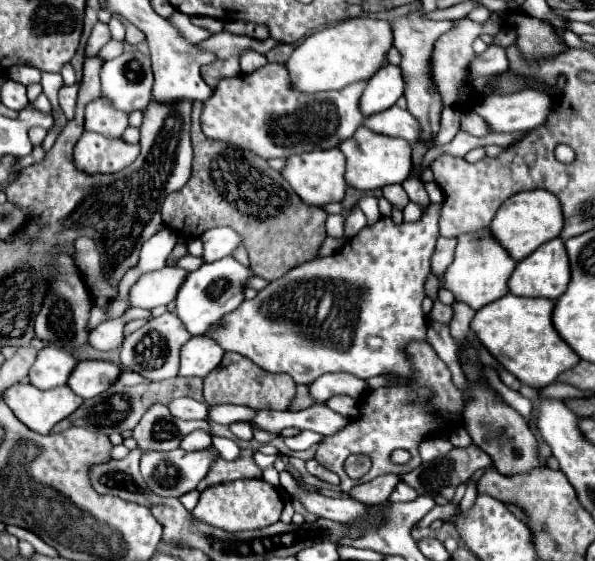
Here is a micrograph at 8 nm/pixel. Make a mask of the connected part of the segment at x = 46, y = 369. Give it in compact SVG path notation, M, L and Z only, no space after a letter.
M47 345L39 351L29 371L29 381L39 389L53 389L65 385L75 365L77 365L75 353L65 351L65 347Z

